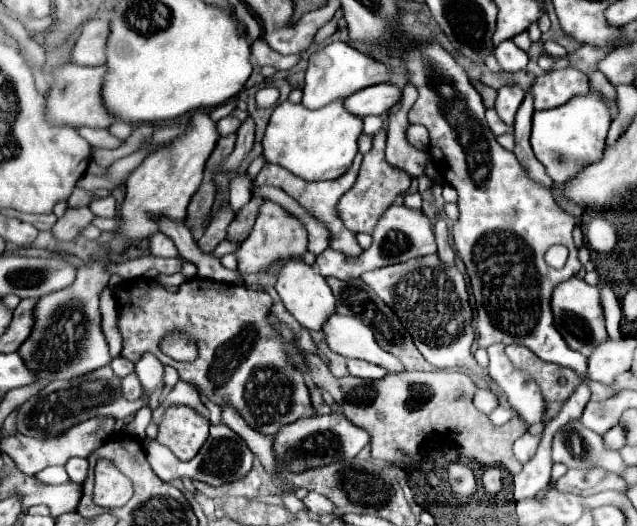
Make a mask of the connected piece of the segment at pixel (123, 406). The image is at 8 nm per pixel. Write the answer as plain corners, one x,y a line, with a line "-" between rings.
106,365
102,369
96,369
88,375
70,379
70,381
52,381
52,385
46,385
40,389
34,397
30,397
26,403
16,407
16,431
30,435
30,437
54,437
66,431
68,427
86,421
94,415
110,415
116,419
126,419
128,415
134,415
140,407
144,407
146,401
128,401
122,395
122,379
114,375
114,371

